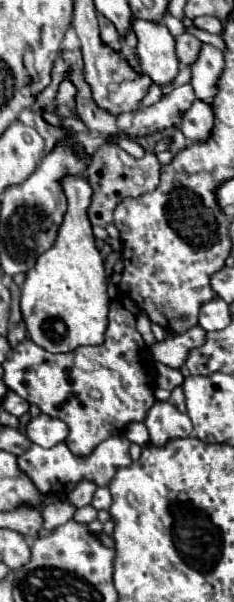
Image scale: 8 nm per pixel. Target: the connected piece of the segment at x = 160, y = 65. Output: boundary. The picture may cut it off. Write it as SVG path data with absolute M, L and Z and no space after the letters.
M136 19L134 33L138 37L136 57L142 71L152 83L166 87L178 75L178 57L174 53L174 37L162 23L150 23Z

